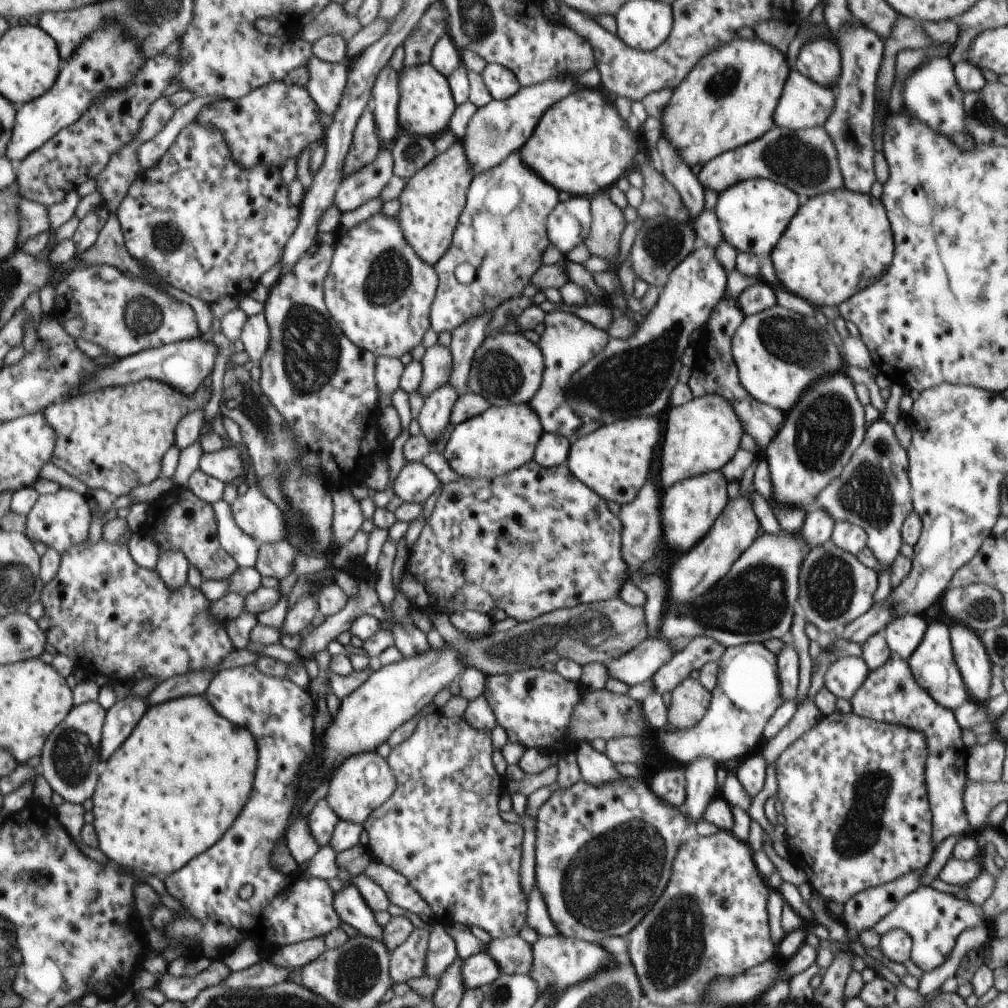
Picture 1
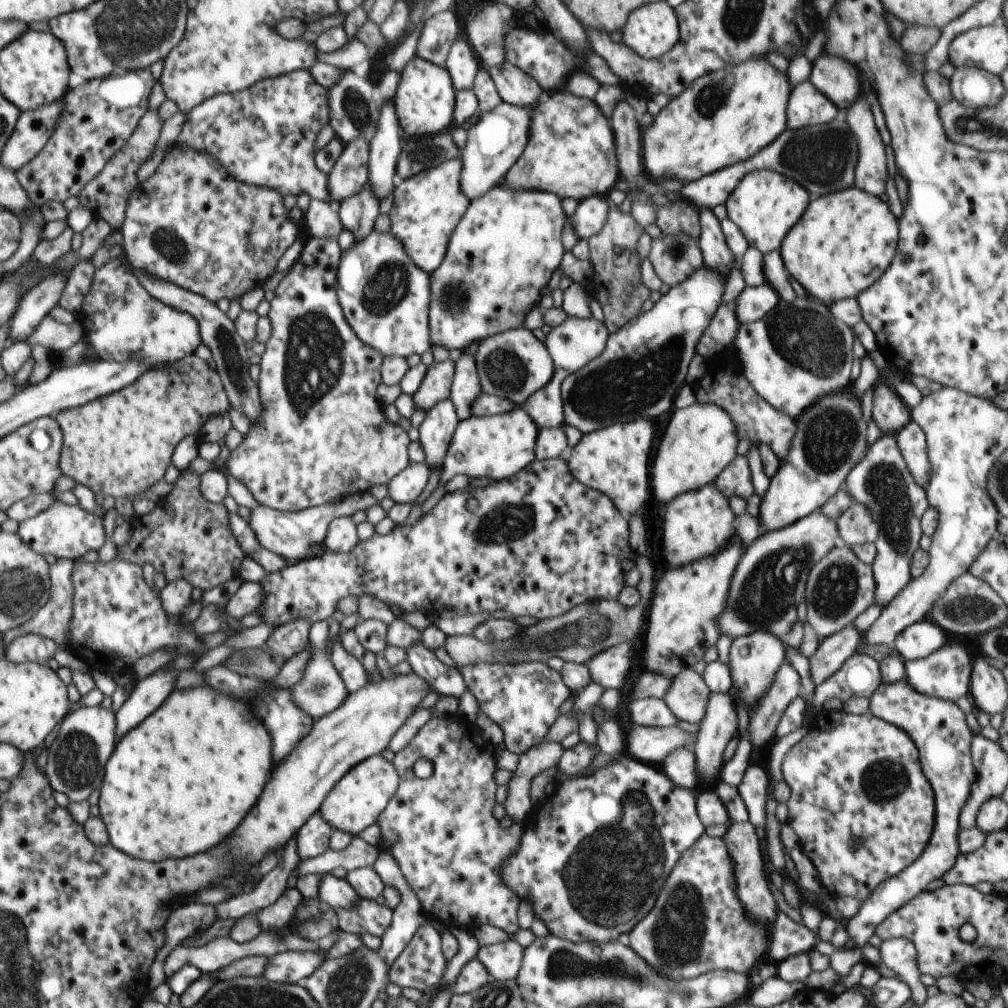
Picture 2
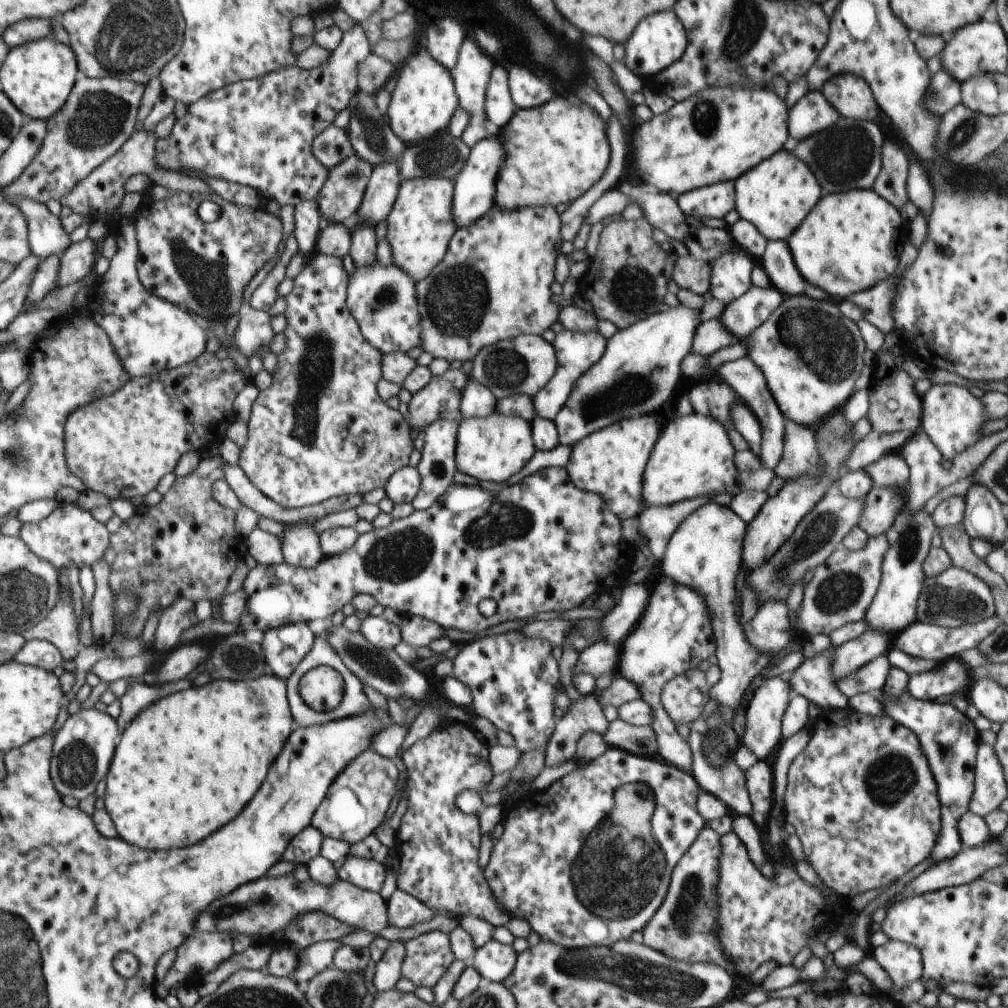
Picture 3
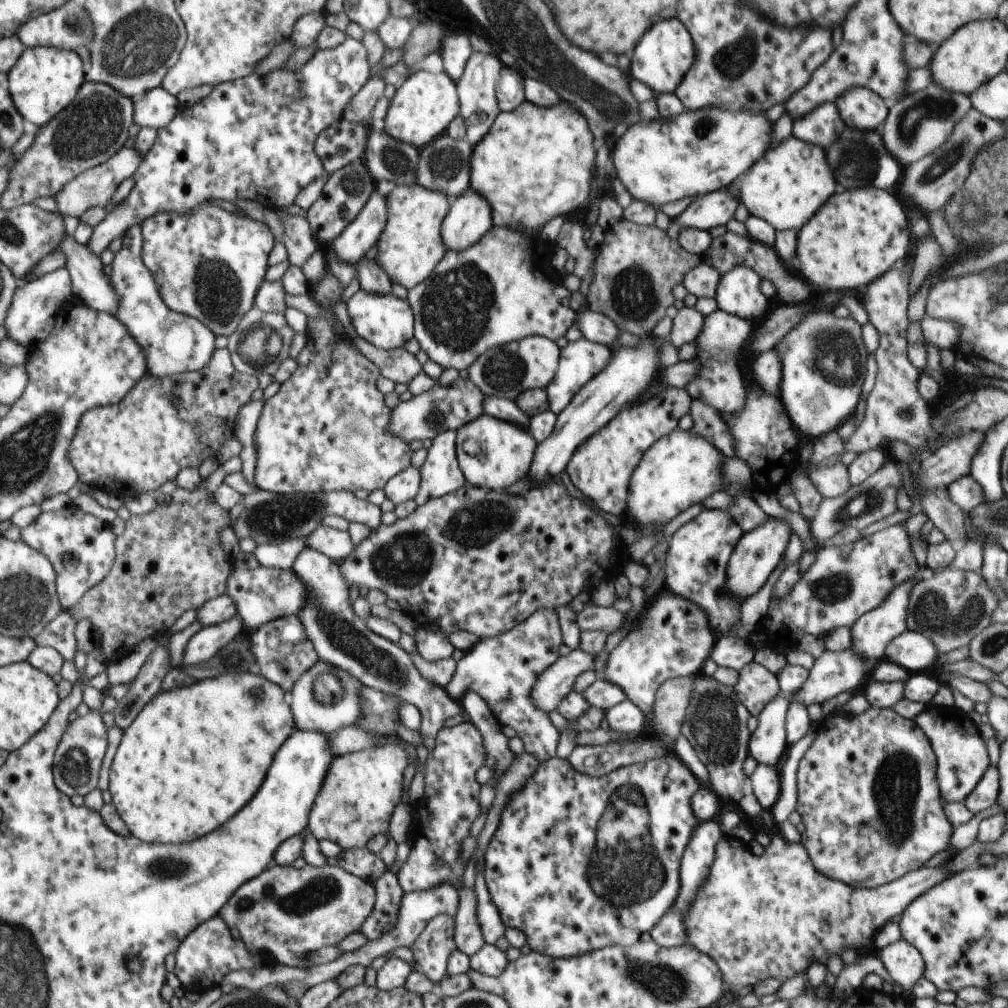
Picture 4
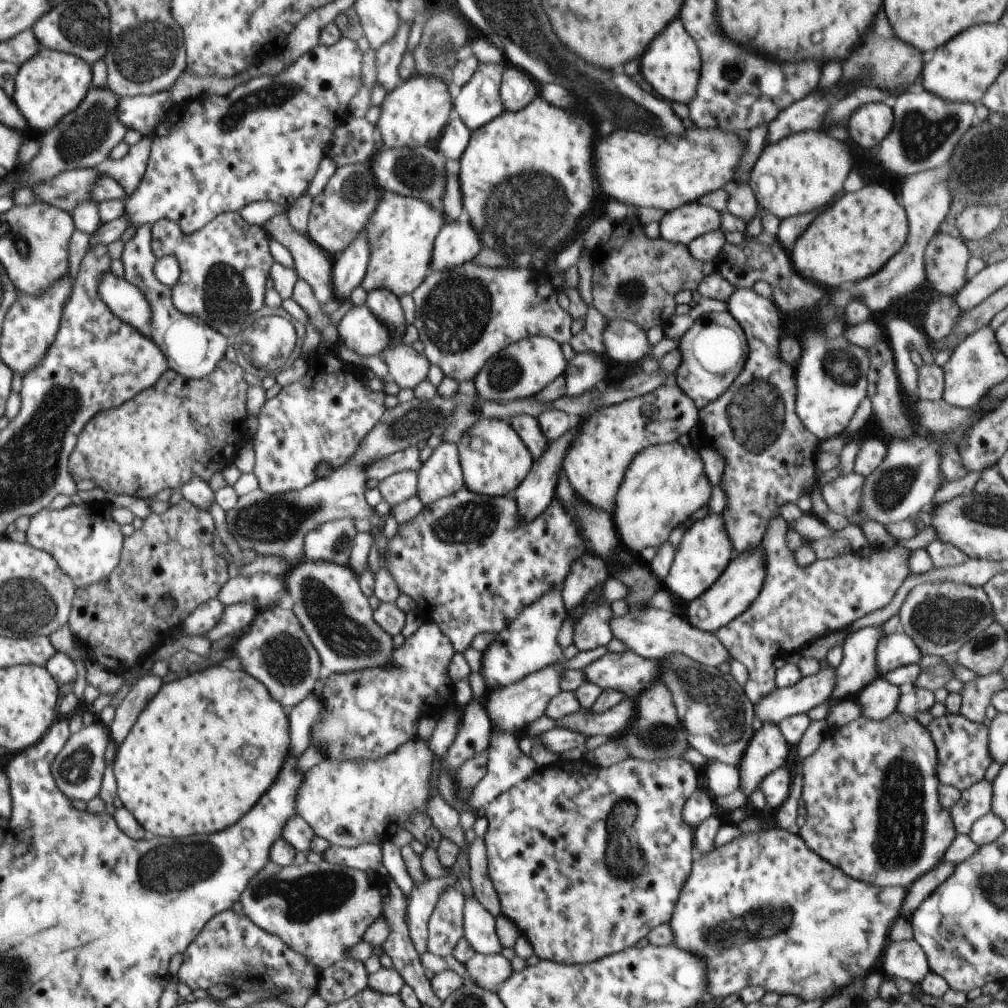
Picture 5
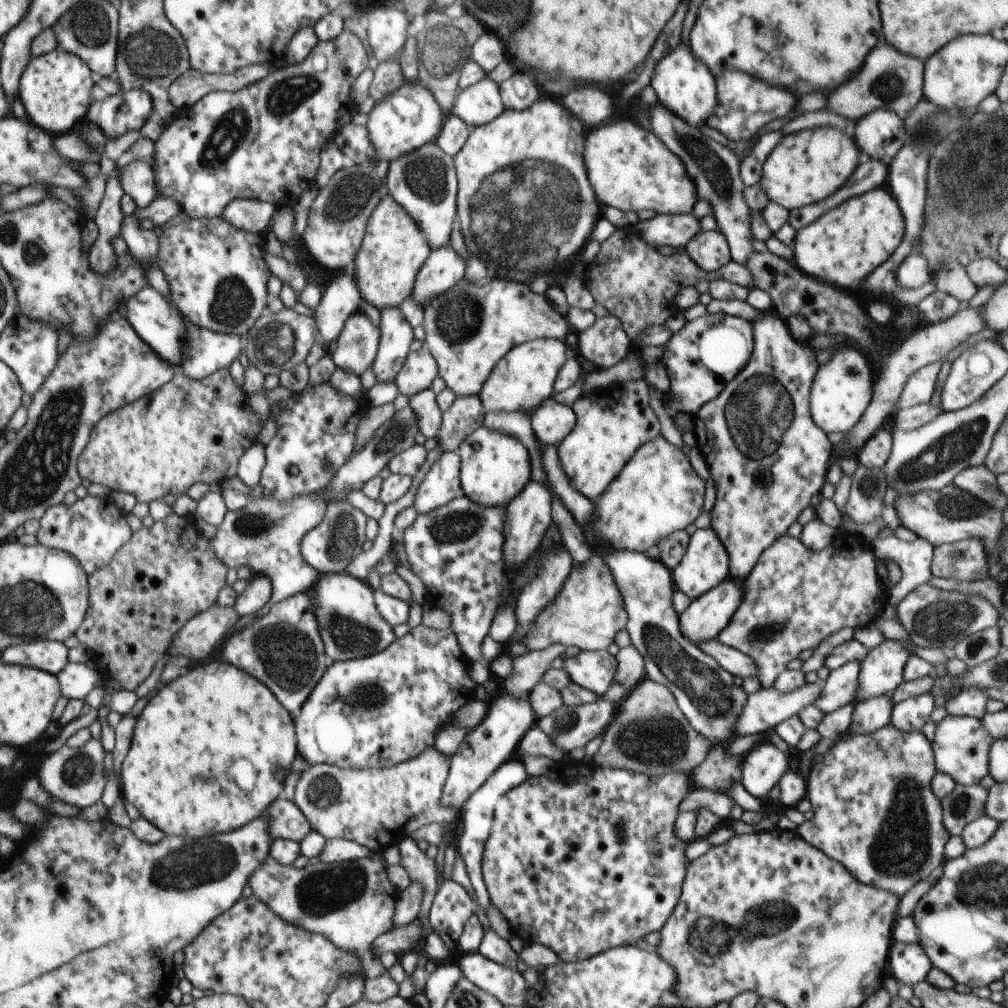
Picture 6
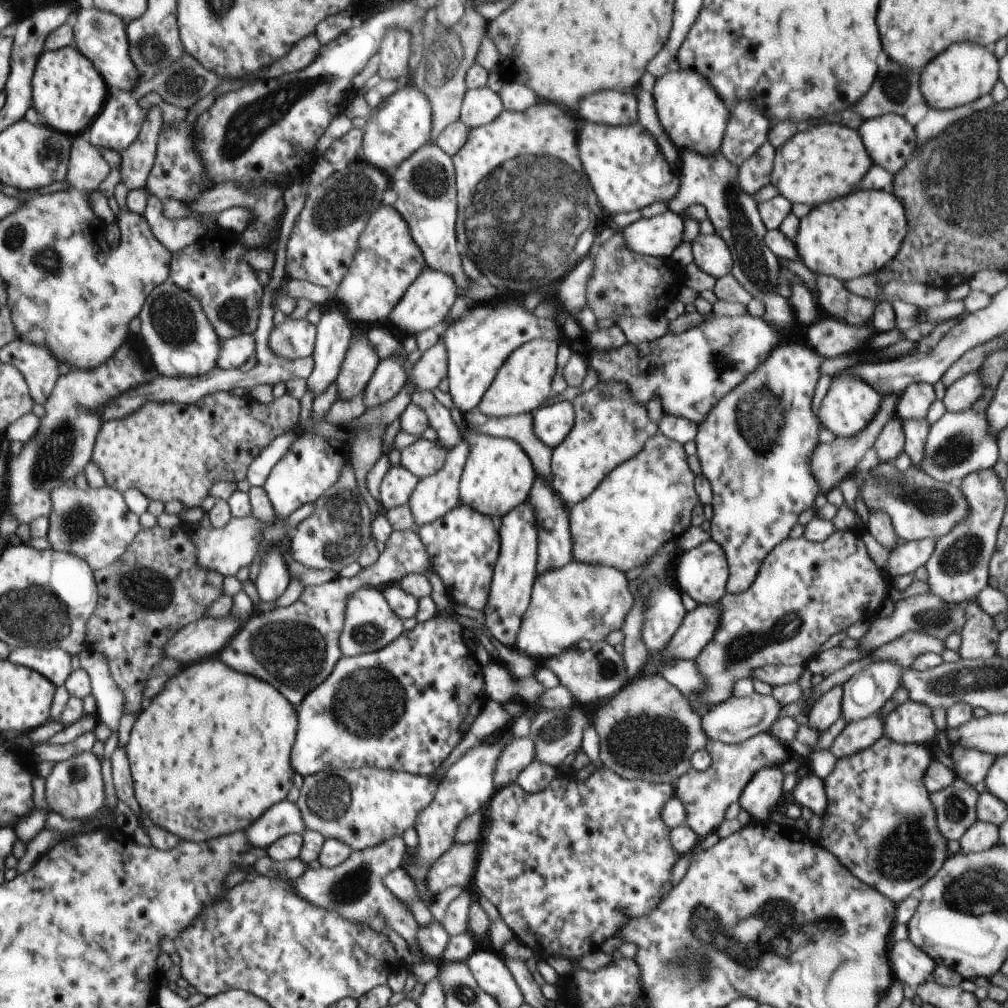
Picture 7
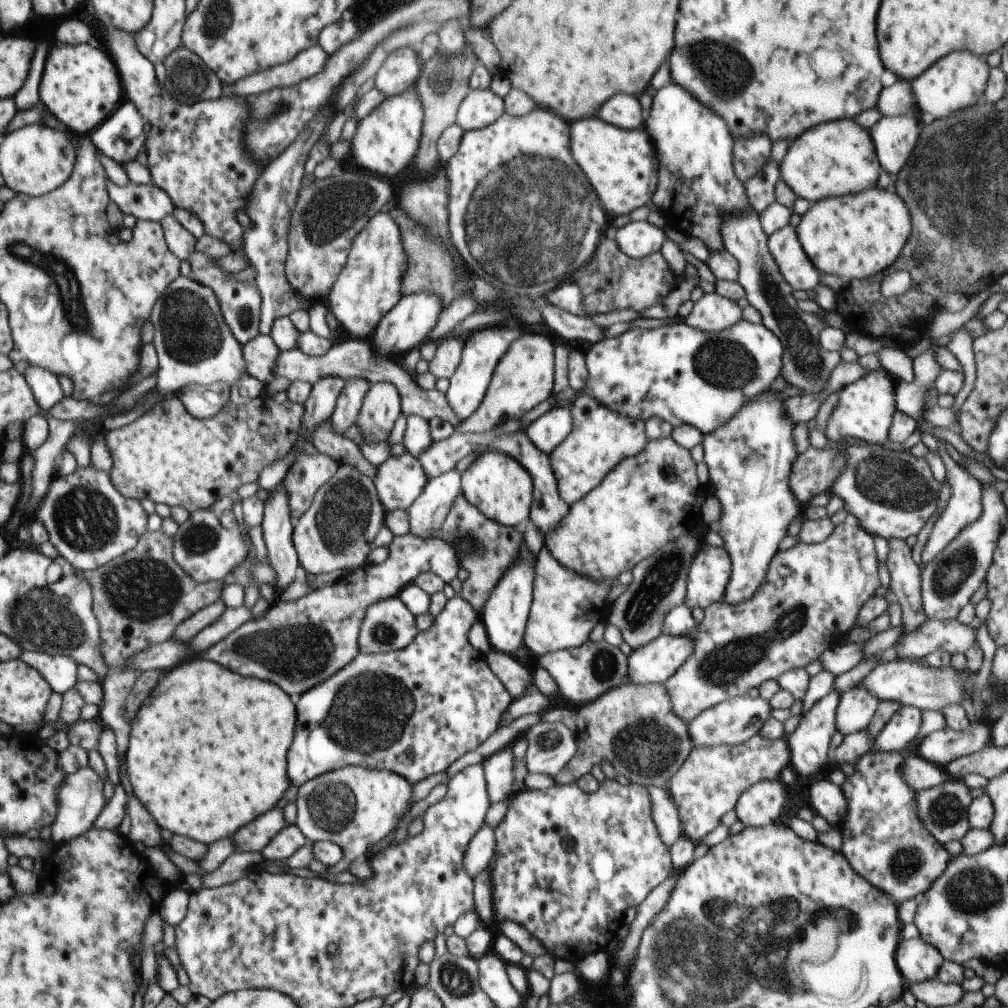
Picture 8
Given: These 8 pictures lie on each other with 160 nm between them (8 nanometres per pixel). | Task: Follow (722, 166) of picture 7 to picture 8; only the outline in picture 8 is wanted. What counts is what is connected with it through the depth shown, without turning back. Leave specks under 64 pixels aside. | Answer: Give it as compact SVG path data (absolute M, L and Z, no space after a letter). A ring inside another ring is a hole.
M756 211L740 212L736 215L725 215L723 217L723 225L721 226L721 233L723 236L723 243L725 250L732 253L739 262L739 275L737 281L744 287L746 298L750 305L752 305L761 314L762 324L771 330L783 342L783 367L781 370L781 379L784 383L790 383L796 386L798 390L802 390L803 395L816 395L822 393L827 386L832 375L832 371L841 363L840 351L824 350L819 343L819 334L821 330L828 327L824 323L822 317L825 312L823 310L819 314L807 313L802 311L797 300L792 295L792 288L789 282L782 276L779 266L773 260L767 245L767 234L762 230L759 215Z

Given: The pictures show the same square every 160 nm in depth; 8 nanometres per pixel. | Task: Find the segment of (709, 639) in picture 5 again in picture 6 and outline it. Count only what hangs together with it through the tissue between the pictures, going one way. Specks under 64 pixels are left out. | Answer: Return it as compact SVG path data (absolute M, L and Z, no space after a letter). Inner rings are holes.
M716 639L699 643L698 646L707 654L712 655L724 670L731 675L743 679L757 677L758 667L753 658L736 649L721 645Z

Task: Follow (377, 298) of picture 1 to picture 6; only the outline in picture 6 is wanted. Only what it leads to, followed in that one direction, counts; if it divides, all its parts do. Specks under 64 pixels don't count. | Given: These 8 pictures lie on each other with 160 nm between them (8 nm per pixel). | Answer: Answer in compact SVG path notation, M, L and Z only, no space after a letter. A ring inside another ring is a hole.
M354 313L345 322L330 354L335 366L345 373L360 377L373 365L380 337L381 330L364 313Z

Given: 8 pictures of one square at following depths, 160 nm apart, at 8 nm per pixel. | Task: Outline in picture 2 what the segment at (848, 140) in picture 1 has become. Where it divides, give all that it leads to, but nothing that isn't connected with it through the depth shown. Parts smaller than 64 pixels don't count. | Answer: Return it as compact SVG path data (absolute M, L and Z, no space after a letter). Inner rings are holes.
M858 98L848 109L844 109L844 112L849 129L857 138L859 148L854 186L882 197L885 195L886 177L888 176L886 165L888 158L886 157L886 145L874 124L870 106L864 98Z

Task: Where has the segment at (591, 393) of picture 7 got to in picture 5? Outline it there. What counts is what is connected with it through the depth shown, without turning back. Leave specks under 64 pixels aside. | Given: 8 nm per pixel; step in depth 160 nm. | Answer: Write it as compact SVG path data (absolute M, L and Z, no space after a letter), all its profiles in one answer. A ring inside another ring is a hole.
M670 381L648 394L600 407L581 422L579 433L575 434L564 455L562 468L570 484L584 501L611 514L615 494L632 459L646 447L677 441L685 433L689 435L694 426L698 426L699 409L676 383Z

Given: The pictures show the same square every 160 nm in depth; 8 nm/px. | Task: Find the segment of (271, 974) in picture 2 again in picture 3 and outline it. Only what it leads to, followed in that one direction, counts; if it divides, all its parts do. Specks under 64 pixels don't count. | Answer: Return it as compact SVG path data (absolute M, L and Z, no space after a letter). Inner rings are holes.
M338 939L320 941L300 950L299 965L292 976L294 982L310 980L324 969L333 966L333 956L343 944Z

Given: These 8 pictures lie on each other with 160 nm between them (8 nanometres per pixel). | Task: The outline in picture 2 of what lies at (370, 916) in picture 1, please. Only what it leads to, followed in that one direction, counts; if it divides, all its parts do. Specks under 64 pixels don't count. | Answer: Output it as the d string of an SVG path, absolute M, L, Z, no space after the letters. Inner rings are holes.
M331 873L322 875L318 887L318 897L323 906L330 909L348 908L357 903L359 894L346 879L337 878Z

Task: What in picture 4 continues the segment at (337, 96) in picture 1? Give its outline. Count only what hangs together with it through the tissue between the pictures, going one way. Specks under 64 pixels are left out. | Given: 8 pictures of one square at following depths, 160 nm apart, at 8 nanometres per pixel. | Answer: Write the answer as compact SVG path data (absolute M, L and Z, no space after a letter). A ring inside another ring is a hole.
M369 128L367 147L362 158L369 173L376 180L390 180L396 185L416 185L419 165L419 149L408 143L396 140L385 130L376 132Z

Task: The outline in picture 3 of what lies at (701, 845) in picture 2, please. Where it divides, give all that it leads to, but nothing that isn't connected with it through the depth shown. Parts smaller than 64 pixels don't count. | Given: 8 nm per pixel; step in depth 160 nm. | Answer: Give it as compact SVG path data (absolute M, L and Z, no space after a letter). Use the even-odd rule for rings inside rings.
M708 826L698 833L693 845L688 847L673 868L665 899L642 932L646 946L670 958L691 963L709 962L724 967L732 974L735 969L727 960L715 934L720 837Z

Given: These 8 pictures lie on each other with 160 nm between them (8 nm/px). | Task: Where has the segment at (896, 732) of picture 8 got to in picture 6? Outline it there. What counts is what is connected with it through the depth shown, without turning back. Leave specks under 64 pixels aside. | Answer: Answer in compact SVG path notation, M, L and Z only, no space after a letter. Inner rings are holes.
M930 693L903 700L893 706L891 725L905 733L920 731L930 720L934 707L935 698Z

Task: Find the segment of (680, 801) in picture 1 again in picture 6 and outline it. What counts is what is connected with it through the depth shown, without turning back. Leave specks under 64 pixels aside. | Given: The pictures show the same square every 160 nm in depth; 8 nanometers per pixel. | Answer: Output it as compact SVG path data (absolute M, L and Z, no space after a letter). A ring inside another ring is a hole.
M607 650L581 651L576 656L564 659L562 669L572 683L602 698L613 683L617 658Z

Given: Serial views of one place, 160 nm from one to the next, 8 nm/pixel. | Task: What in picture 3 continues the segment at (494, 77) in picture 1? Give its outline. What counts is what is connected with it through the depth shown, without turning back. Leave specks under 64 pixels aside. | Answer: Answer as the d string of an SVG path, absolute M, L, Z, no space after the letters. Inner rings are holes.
M518 65L508 71L508 84L512 100L520 109L542 106L556 94L548 81Z

